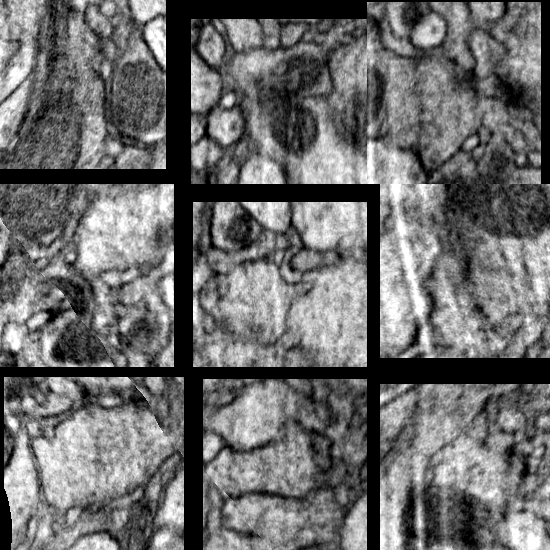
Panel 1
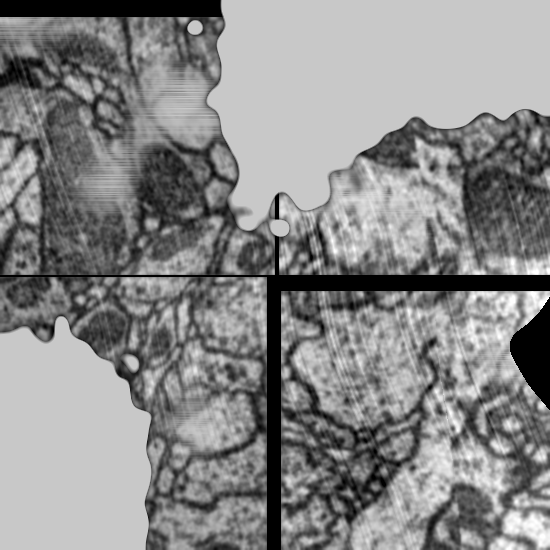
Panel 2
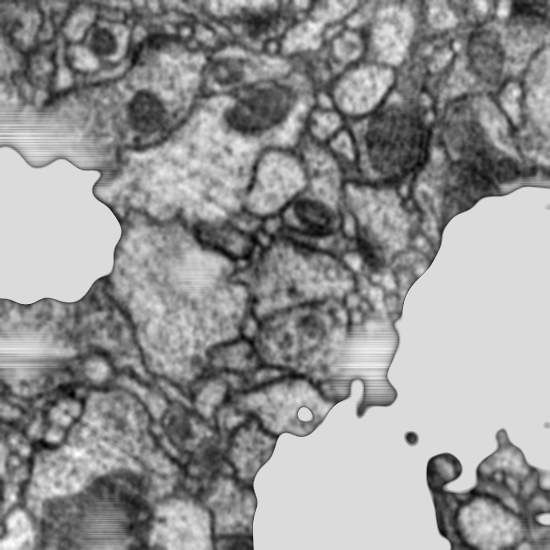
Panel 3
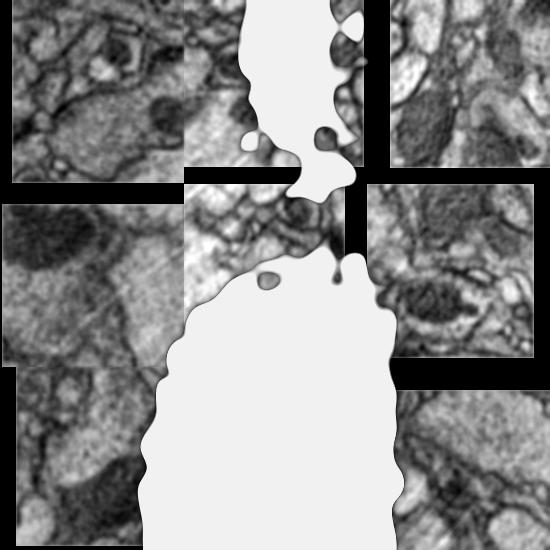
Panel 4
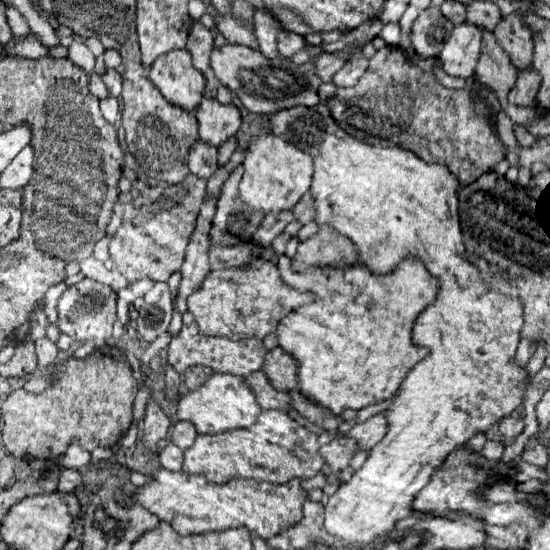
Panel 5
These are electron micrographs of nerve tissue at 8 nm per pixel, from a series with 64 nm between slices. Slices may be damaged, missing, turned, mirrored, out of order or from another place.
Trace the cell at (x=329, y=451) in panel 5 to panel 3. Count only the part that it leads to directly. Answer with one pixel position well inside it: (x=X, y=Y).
(x=186, y=431)

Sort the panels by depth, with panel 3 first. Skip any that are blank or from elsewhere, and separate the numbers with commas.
3, 4, 1, 2, 5

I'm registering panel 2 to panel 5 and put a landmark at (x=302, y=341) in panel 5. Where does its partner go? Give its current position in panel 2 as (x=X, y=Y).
(x=309, y=375)

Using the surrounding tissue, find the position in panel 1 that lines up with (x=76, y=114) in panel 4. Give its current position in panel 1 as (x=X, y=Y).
(x=457, y=80)

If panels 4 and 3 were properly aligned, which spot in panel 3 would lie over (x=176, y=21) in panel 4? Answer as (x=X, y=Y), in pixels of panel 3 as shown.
(x=163, y=8)

